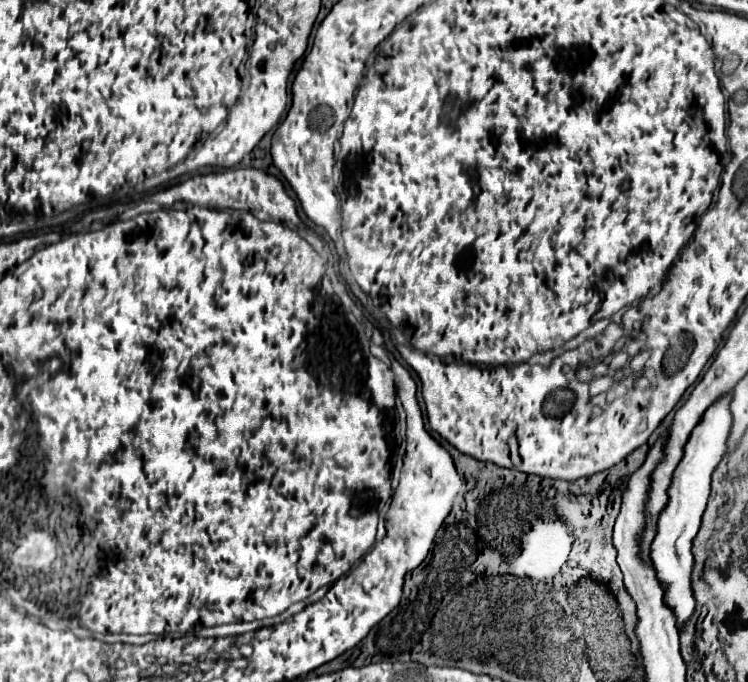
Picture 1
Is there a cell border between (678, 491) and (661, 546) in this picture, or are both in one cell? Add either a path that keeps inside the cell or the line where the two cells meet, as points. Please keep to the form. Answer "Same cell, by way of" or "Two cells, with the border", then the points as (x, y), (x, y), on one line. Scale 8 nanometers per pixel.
Same cell, by way of (673, 518)

